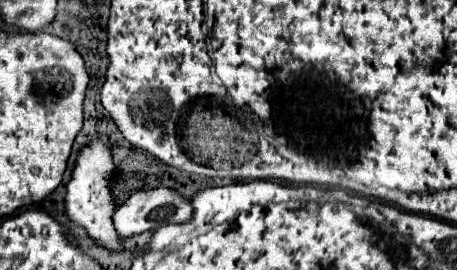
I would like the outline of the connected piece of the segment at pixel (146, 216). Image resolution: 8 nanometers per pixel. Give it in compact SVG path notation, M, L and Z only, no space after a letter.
M160 186L152 190L138 190L134 192L114 214L114 226L120 238L128 238L132 234L140 234L146 230L156 230L164 224L184 224L192 218L192 204L190 198L180 194L178 190Z

